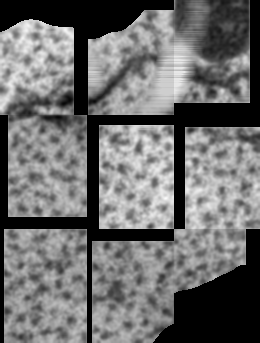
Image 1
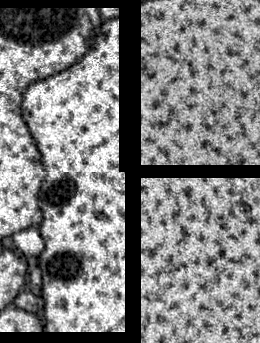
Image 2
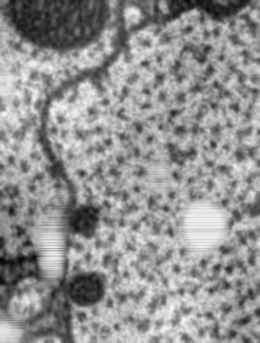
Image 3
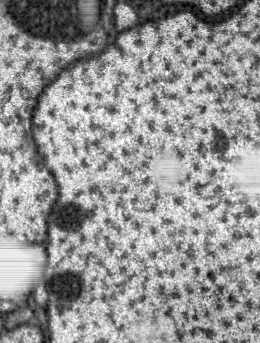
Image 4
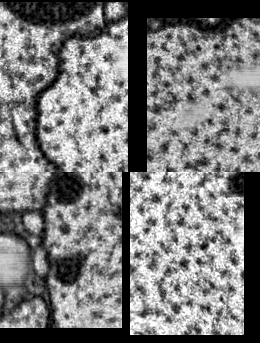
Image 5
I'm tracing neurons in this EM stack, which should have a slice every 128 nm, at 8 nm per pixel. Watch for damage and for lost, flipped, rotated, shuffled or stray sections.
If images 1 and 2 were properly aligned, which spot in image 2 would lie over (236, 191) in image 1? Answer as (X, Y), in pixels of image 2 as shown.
(191, 50)

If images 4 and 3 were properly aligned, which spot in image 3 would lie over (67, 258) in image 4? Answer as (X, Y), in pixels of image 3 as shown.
(89, 260)

